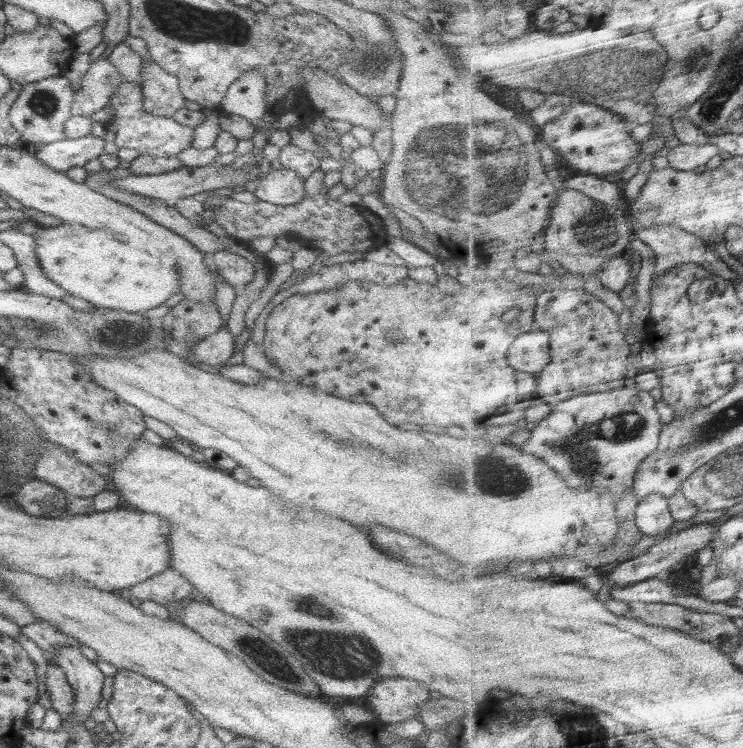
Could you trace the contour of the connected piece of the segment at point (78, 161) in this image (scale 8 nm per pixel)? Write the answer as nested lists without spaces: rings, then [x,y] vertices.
[[[90,134],[74,140],[56,140],[30,149],[48,168],[66,173],[73,166],[84,167],[89,160],[104,153],[104,138]]]

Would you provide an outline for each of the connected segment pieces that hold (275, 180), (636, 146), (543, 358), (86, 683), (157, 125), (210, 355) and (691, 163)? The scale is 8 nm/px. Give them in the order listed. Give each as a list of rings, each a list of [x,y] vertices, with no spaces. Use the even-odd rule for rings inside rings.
[[[282,167],[270,170],[253,193],[257,199],[279,206],[294,206],[305,198],[304,180],[296,172]]]
[[[578,101],[556,120],[542,128],[542,144],[549,145],[564,162],[580,172],[605,176],[624,172],[642,152],[640,143],[630,135],[631,124],[623,116],[592,102]]]
[[[535,329],[516,340],[516,344],[509,351],[510,364],[518,371],[530,372],[525,377],[524,373],[521,373],[521,377],[518,378],[519,388],[526,389],[533,385],[536,376],[552,362],[550,348],[552,340],[549,331]]]
[[[59,646],[55,654],[55,662],[66,676],[68,685],[74,691],[74,714],[76,723],[86,721],[92,710],[102,701],[102,688],[105,677],[95,661],[90,661],[82,655],[77,647]]]
[[[125,80],[115,90],[109,106],[115,111],[107,124],[116,126],[114,141],[118,148],[134,148],[140,155],[176,157],[193,143],[193,128],[176,122],[172,117],[154,116],[143,109],[141,87],[135,82]]]
[[[225,331],[204,338],[195,347],[195,359],[206,365],[223,365],[235,353],[234,338]]]
[[[681,144],[671,149],[667,158],[669,166],[676,170],[696,171],[698,167],[708,164],[720,152],[724,152],[724,150],[717,144]]]

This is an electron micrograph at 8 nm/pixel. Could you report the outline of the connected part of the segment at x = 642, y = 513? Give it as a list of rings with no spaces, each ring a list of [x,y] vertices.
[[[652,495],[636,508],[636,521],[641,534],[666,537],[682,526],[671,509],[671,501],[663,495]]]

